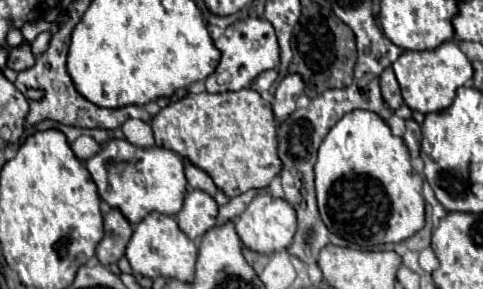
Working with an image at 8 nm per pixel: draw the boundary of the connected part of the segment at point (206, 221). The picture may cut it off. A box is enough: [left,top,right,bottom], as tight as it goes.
[177,190,219,240]

